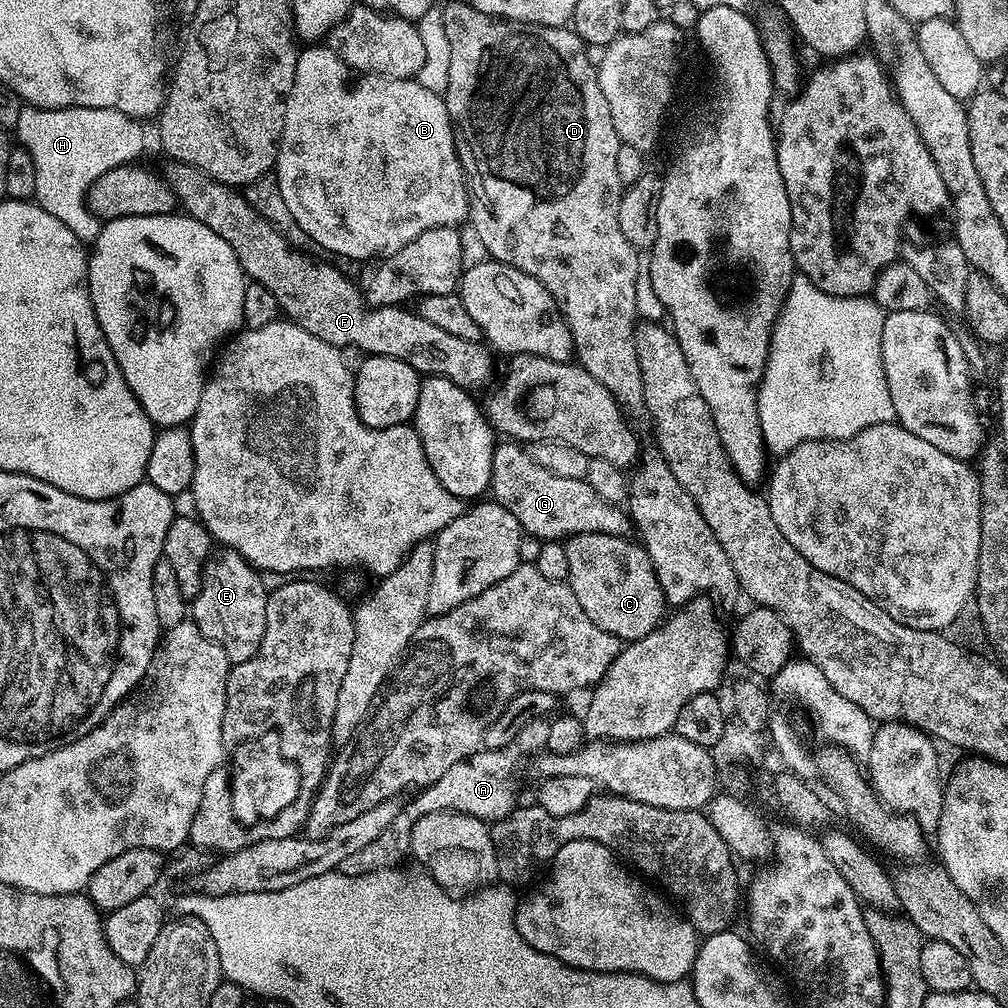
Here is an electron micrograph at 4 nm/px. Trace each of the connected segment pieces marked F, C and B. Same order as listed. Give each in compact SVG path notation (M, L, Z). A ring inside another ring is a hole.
M172 162L167 166L162 175L174 190L179 207L225 240L234 250L245 277L251 282L262 282L266 290L271 290L278 298L281 313L306 330L306 334L314 334L314 338L322 338L322 342L330 342L330 346L341 350L357 348L360 354L398 358L425 377L445 376L469 390L487 389L493 383L493 353L483 343L457 338L426 322L419 311L407 312L409 309L404 306L370 306L365 293L361 289L359 292L334 265L311 260L299 252L285 233L250 206L243 191L218 182L189 164Z
M593 532L569 536L563 541L566 562L570 566L566 583L572 589L574 598L578 598L578 606L586 610L586 618L590 618L590 622L594 622L598 630L606 630L606 634L614 634L622 642L641 640L643 636L659 628L666 616L666 601L648 555L639 543L631 544L630 541L623 536Z
M304 46L296 53L294 86L286 102L286 122L280 139L280 149L276 155L274 179L280 188L282 202L290 210L292 222L305 237L309 236L320 248L333 252L336 256L345 256L348 260L376 260L393 256L402 246L414 242L418 234L426 234L431 228L456 228L468 216L468 188L464 185L464 168L460 165L460 156L456 153L458 136L452 126L452 119L444 105L441 93L426 90L424 86L411 80L391 80L389 76L361 75L354 79L351 68L334 54L327 46Z

